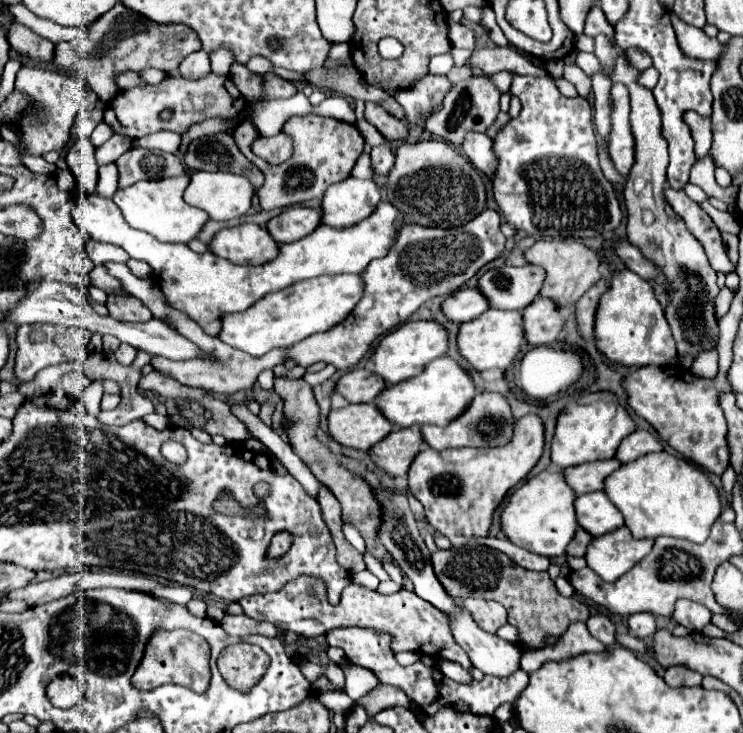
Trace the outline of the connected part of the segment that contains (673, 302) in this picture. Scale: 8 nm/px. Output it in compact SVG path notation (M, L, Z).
M620 50L614 66L606 72L612 82L622 82L630 92L630 126L634 136L634 166L624 186L624 202L628 210L628 240L642 250L646 260L652 260L668 284L672 284L672 296L668 296L668 304L664 308L666 320L672 328L672 336L676 340L678 354L704 352L716 348L718 340L718 318L714 310L714 300L720 292L716 284L716 272L708 264L702 244L688 232L684 220L668 208L664 200L664 172L668 168L668 144L664 144L664 136L660 136L660 108L656 108L656 100L652 90L644 88L638 78L640 70L630 64L630 60Z

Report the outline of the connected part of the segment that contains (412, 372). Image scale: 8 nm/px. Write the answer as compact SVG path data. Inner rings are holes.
M420 320L420 322L406 322L398 326L394 332L386 334L370 360L374 362L374 374L382 376L386 384L398 384L402 380L408 380L412 376L418 376L424 366L448 350L448 334L446 330L432 320Z

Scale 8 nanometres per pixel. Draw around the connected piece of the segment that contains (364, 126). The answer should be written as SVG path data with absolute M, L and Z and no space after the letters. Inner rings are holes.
M360 120L358 124L356 124L356 128L360 128L360 134L364 136L364 140L370 144L370 146L378 146L378 144L384 144L384 142L388 142L370 122L366 122L366 120Z

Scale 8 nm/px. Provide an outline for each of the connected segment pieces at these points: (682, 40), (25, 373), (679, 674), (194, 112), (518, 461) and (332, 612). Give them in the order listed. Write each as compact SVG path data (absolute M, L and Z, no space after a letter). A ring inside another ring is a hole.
M672 14L672 26L676 28L680 50L686 56L692 56L698 60L716 60L722 54L724 46L716 38L708 38L700 28L694 28L682 22L674 14Z
M30 324L30 326L20 326L16 332L16 376L20 382L28 382L36 376L43 368L60 364L68 360L68 354L62 358L62 350L68 352L68 346L60 348L58 356L58 346L52 342L56 336L56 326L50 324ZM44 354L48 360L44 360ZM54 356L58 360L54 360Z
M670 666L664 672L664 680L668 682L668 686L700 686L702 674L692 672L686 666Z
M208 74L206 78L198 80L184 80L182 76L168 76L164 82L156 86L142 86L142 88L130 88L120 92L114 100L106 106L104 122L120 136L128 136L132 140L150 136L160 130L170 130L176 134L186 134L190 126L204 122L208 118L224 118L240 112L244 108L244 96L232 86L228 76L216 76ZM162 108L172 108L174 118L168 122L158 120L158 112Z
M528 414L516 420L512 440L500 448L450 448L444 452L426 448L424 452L420 452L420 456L416 456L416 460L412 460L412 468L408 470L408 492L422 502L426 510L426 522L430 526L434 526L440 534L444 534L454 546L464 546L472 538L482 538L488 534L492 512L506 496L506 492L534 468L534 464L542 456L542 448L544 448L542 420L534 414Z
M300 576L288 582L280 592L244 596L240 604L246 616L254 620L268 620L276 624L278 630L292 630L300 636L320 636L320 634L326 634L328 630L346 628L346 626L384 630L392 636L394 652L412 650L412 652L428 654L432 658L446 658L446 660L458 662L464 670L472 672L472 662L468 660L468 654L460 648L460 644L456 644L452 636L452 628L448 628L448 616L436 610L436 606L418 598L414 592L400 590L396 594L382 596L374 590L350 584L342 592L342 600L336 606L332 606L328 604L322 590L314 586L314 582L320 582L320 580Z

